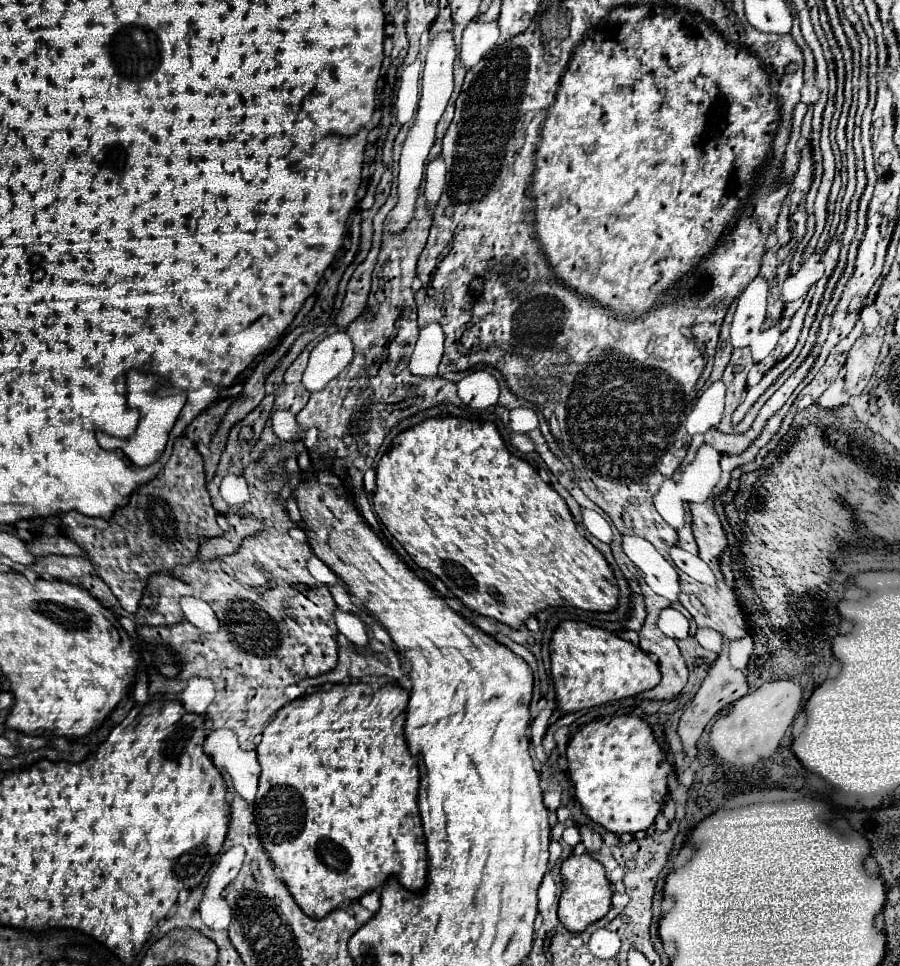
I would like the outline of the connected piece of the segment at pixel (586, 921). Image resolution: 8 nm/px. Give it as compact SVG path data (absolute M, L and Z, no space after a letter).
M588 853L582 855L570 855L562 863L562 893L560 893L560 907L558 907L558 919L568 931L584 931L590 923L602 919L610 909L610 897L612 889L606 879L604 867Z

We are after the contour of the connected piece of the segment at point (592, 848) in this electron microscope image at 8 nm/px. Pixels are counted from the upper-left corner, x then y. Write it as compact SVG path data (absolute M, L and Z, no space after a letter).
M580 827L580 835L582 835L582 843L586 845L588 853L598 853L600 847L602 847L602 837L592 831L590 827Z

